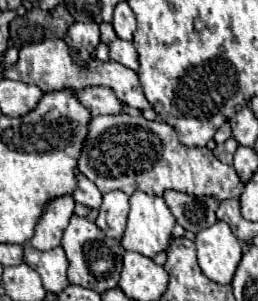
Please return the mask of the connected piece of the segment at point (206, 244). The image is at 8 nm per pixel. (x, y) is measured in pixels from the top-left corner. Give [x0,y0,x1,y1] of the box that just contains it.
[196,221,242,285]

